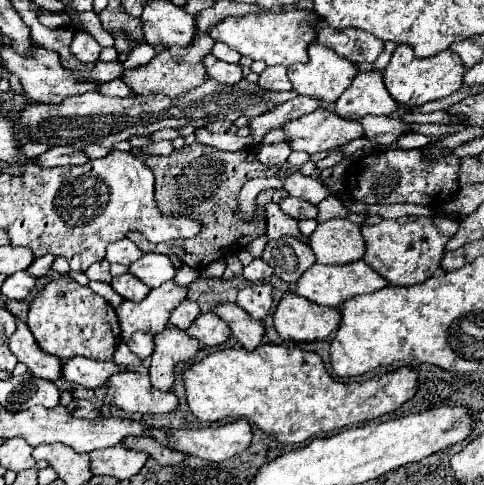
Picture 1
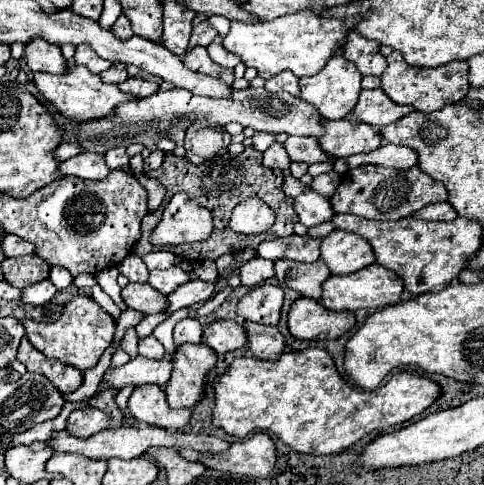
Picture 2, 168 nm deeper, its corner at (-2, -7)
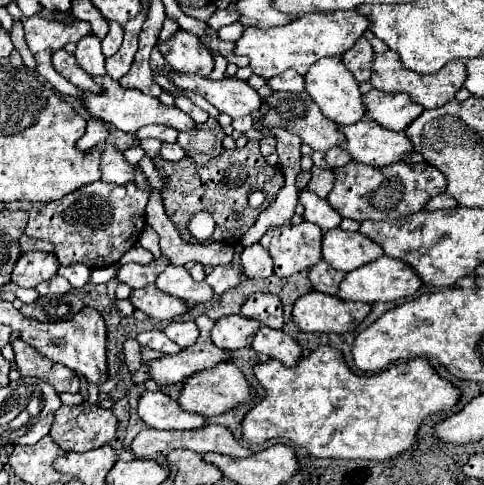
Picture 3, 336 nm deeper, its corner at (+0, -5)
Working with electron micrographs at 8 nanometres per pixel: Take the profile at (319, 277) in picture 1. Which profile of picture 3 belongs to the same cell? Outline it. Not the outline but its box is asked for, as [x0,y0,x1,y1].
[338,256,420,304]

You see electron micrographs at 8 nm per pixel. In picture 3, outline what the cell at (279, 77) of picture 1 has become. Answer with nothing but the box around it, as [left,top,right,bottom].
[266,70,304,92]

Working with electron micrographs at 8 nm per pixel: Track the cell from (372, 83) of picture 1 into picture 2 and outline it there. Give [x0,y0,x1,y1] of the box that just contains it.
[354,88,414,126]

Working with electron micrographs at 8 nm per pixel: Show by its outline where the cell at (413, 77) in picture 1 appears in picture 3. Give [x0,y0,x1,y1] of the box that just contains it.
[370,50,466,108]

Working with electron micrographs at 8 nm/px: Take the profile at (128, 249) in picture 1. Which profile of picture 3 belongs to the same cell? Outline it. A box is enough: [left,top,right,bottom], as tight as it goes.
[118,255,168,288]

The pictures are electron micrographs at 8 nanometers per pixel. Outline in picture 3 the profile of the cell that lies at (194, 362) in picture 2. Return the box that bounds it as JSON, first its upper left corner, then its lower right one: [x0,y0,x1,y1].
[178,362,254,416]

